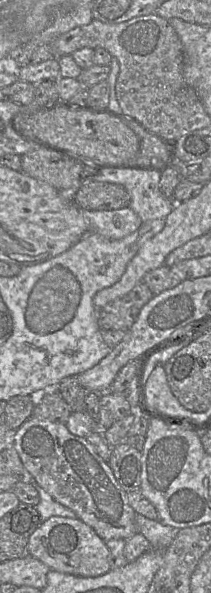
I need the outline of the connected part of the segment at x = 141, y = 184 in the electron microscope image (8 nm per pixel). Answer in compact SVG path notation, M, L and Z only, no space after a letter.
M106 166L98 175L85 181L80 187L93 181L122 185L131 197L129 207L143 222L166 219L175 203L160 190L161 174L162 171L157 169Z

